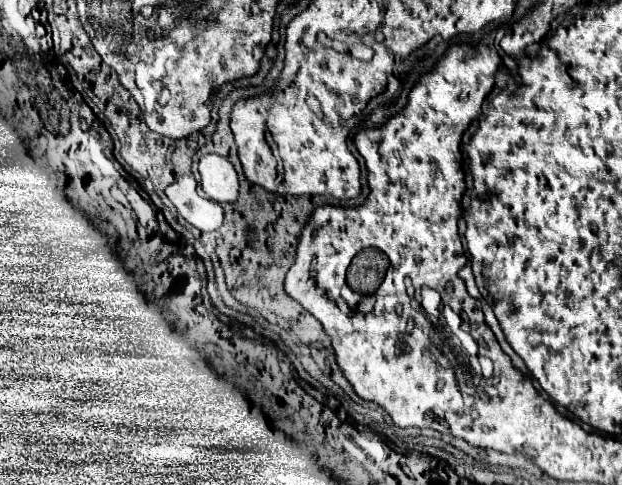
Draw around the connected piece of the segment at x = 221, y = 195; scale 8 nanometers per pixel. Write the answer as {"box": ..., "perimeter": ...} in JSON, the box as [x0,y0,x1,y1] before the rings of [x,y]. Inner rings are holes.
{"box":[199,154,239,203],"perimeter":[[[205,154],[199,160],[201,188],[219,203],[234,203],[239,192],[239,178],[231,162],[219,154]]]}

